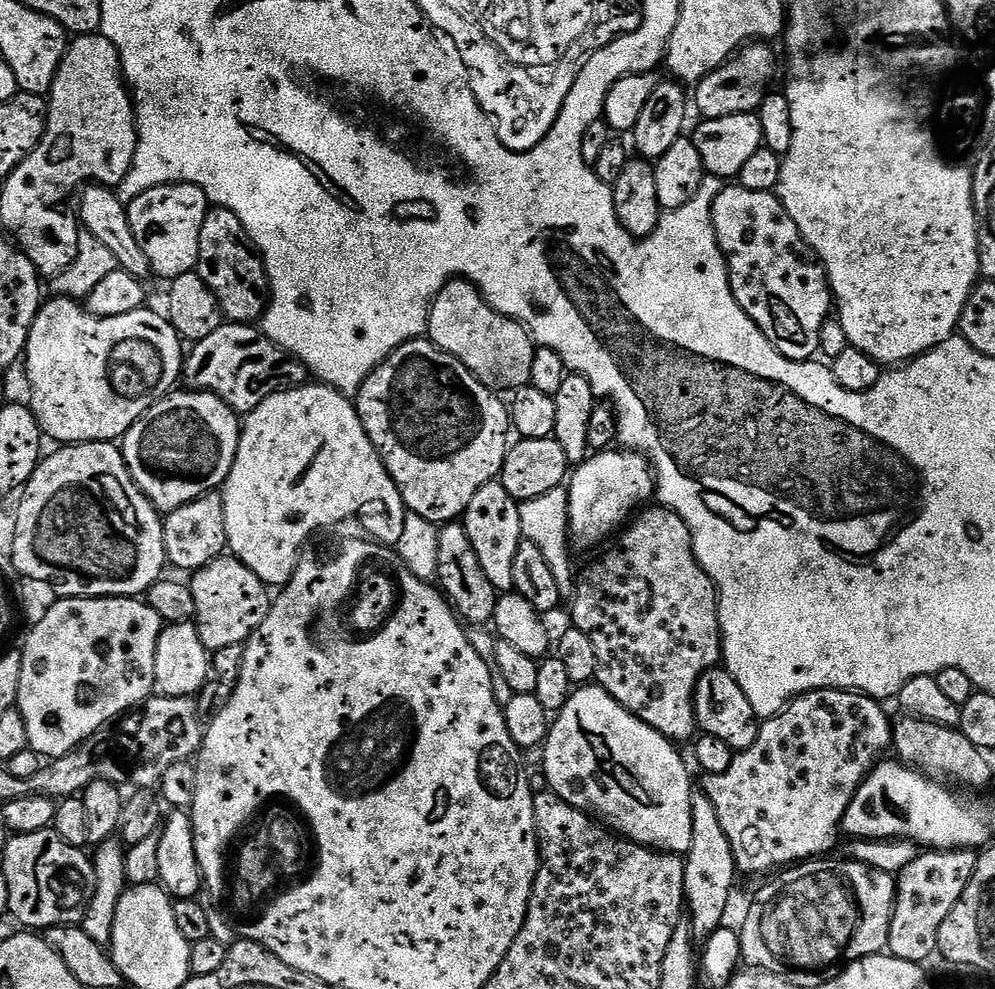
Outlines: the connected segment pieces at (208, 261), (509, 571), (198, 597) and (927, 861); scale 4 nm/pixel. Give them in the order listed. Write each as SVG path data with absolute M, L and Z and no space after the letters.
M209 207L202 222L202 238L198 238L198 262L195 271L202 282L214 294L223 315L238 324L252 324L259 321L266 311L268 297L268 275L264 259L256 250L256 244L246 234L246 226L225 208Z
M499 479L486 482L474 498L470 498L470 506L466 506L462 523L466 534L470 534L470 542L474 545L474 554L478 554L478 563L486 573L486 578L495 586L497 593L508 594L514 589L514 557L518 554L518 546L522 539L522 518L520 504L502 486Z
M231 554L219 556L214 562L191 573L190 587L196 607L194 623L202 638L202 646L206 646L209 653L222 650L225 646L247 644L254 630L262 626L274 603L273 597L268 597L269 585L262 583L258 574Z
M924 850L916 855L910 866L903 868L896 876L896 904L892 908L892 921L888 935L887 951L906 962L923 965L933 955L937 955L938 930L942 930L942 922L946 922L946 914L954 910L958 898L962 898L964 886L976 869L977 853L972 850Z

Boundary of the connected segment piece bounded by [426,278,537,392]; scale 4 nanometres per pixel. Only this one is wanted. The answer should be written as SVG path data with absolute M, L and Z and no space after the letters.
M449 280L432 301L428 311L427 337L458 358L488 388L513 392L531 383L531 363L536 344L524 325L496 312L468 280Z

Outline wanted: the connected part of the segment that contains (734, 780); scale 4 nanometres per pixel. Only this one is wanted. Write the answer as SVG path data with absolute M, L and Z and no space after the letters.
M819 688L817 692L806 692L803 696L796 697L784 711L777 716L769 716L761 723L760 733L745 752L736 752L730 762L730 770L726 774L714 774L704 776L702 791L714 802L714 811L718 814L718 822L722 822L722 830L726 830L726 838L730 838L730 846L734 850L734 862L741 873L744 872L768 872L784 870L789 866L795 866L803 861L823 857L836 844L836 835L842 832L844 815L854 798L854 794L860 788L860 784L868 777L877 763L879 752L889 751L892 748L892 720L884 713L885 705L881 701L873 700L863 692L854 692L846 688Z

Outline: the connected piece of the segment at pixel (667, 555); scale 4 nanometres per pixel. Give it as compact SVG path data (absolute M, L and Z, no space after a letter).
M645 507L615 537L616 545L605 547L599 553L601 556L581 576L579 573L571 593L570 624L582 630L594 645L594 654L598 654L595 683L599 687L605 688L627 712L633 712L667 740L691 741L698 732L694 714L694 690L698 678L702 678L706 670L717 667L722 660L716 584L706 570L702 570L694 554L692 535L686 522L668 508L652 507Z

